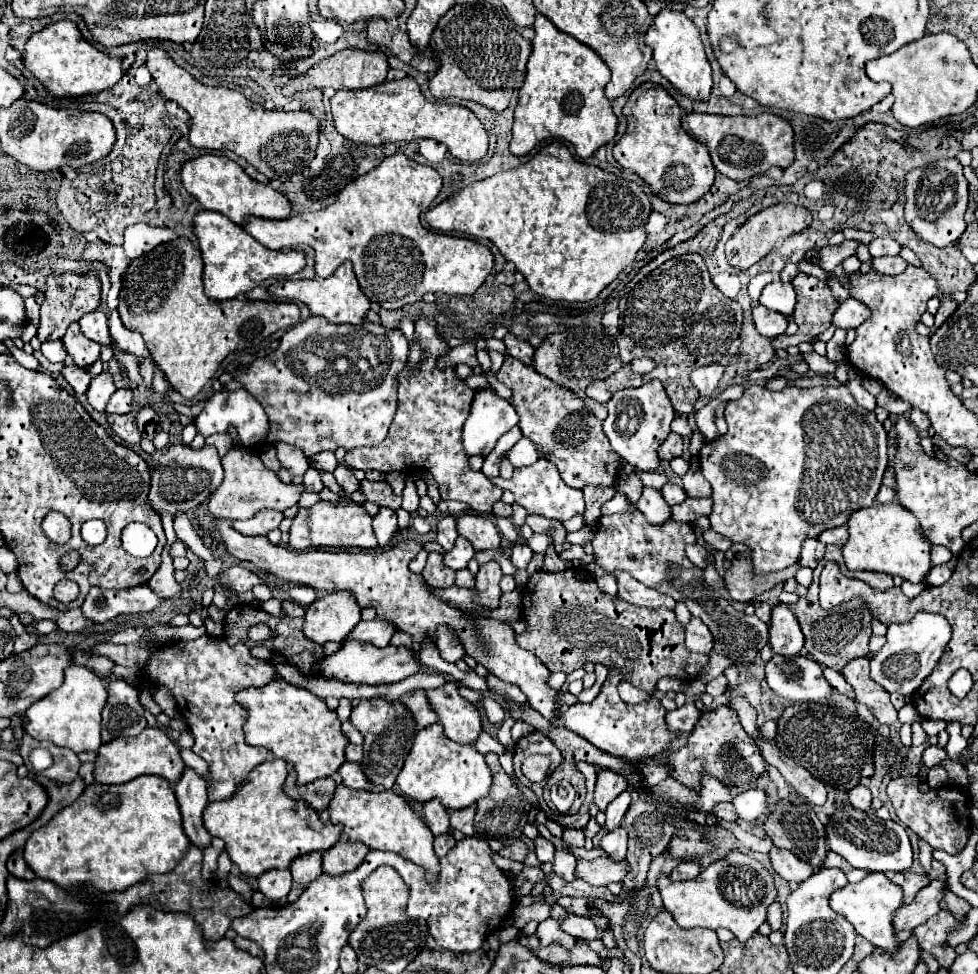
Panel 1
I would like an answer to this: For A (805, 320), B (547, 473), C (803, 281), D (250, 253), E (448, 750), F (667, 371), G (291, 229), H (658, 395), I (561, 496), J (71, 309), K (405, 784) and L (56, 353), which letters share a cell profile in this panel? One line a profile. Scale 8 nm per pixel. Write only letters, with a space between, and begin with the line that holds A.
A C
B I
D
E K
F
G
H
J
L

